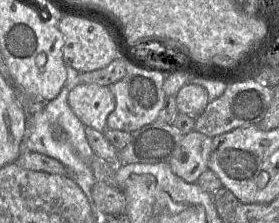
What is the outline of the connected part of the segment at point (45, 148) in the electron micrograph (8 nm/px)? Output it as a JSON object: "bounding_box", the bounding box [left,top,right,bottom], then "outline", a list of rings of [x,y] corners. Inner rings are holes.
{"bounding_box":[21,81,96,202],"outline":[[[72,81],[64,84],[58,96],[46,102],[41,111],[36,111],[33,115],[26,115],[21,153],[24,151],[38,152],[62,163],[68,170],[68,175],[91,202],[91,190],[96,182],[90,169],[90,162],[96,155],[88,144],[85,125],[76,117],[68,104],[68,94],[74,87],[75,82]]]}

